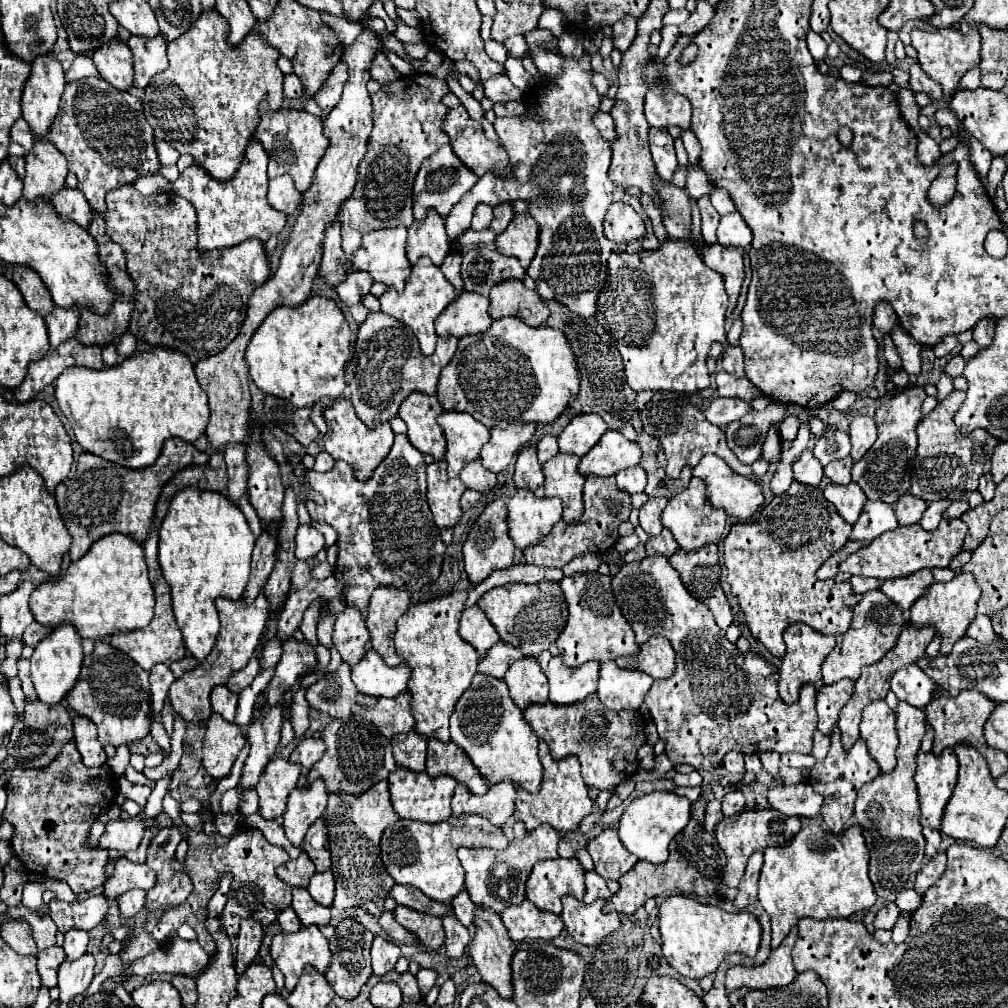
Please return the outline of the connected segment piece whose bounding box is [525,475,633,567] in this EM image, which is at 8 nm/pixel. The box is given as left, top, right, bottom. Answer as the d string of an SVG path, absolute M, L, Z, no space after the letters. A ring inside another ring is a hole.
M589 475L585 479L585 489L583 489L583 501L585 501L585 513L579 519L579 523L569 525L563 519L551 529L551 535L547 535L547 539L543 539L543 543L539 547L531 547L531 551L525 553L525 561L529 565L541 565L541 567L563 567L565 563L569 563L573 557L583 555L583 553L607 553L609 549L613 549L613 545L619 539L617 527L621 521L629 519L629 513L633 509L631 505L631 495L627 495L627 491L621 491L615 483L615 477L607 477L607 479L599 479L597 475ZM607 499L619 499L623 503L623 509L619 511L619 515L611 515L605 501Z

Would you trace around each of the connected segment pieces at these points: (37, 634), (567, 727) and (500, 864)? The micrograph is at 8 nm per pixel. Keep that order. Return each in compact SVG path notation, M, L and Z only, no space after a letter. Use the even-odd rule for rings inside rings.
M33 621L33 623L25 629L25 633L23 633L23 641L25 641L29 647L35 647L39 641L43 641L45 635L49 635L47 629L45 629L45 627L39 627L39 625Z
M589 695L575 707L527 707L525 721L543 739L555 761L575 755L583 767L587 787L599 791L615 791L615 787L637 773L637 749L645 745L645 723L637 711L607 711L597 695Z
M539 825L531 835L523 839L513 839L507 851L493 851L493 849L459 849L459 861L467 871L465 887L471 901L477 907L489 907L493 913L501 915L505 907L519 905L525 899L525 881L531 875L531 869L537 861L543 859L557 859L557 843L559 833L553 827Z

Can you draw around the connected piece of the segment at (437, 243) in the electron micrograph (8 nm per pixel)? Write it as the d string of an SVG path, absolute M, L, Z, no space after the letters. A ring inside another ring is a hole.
M435 211L427 215L423 223L413 223L407 237L407 259L415 265L421 257L429 257L437 267L449 255L449 237L445 233L445 219L439 219Z

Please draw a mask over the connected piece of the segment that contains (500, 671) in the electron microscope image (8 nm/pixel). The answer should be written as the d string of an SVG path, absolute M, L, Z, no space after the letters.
M499 641L497 647L493 647L489 653L487 653L487 659L481 659L479 661L479 667L477 671L479 673L485 673L489 677L495 677L495 679L503 679L505 671L511 667L511 663L523 659L525 655L515 649L515 647L507 647L507 643Z

